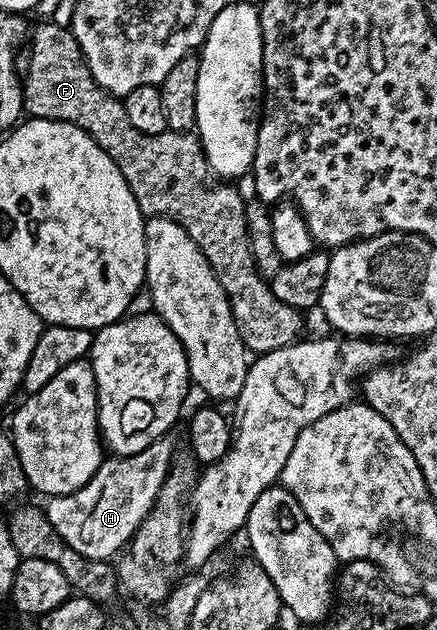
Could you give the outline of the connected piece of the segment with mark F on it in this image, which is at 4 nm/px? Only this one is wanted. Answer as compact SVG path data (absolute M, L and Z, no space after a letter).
M47 20L43 22L39 27L32 29L29 34L29 45L27 50L27 74L22 75L21 81L23 83L23 109L30 117L44 118L45 120L61 120L73 124L77 128L81 128L86 132L89 137L95 141L105 152L109 152L109 156L113 160L113 164L117 164L117 168L121 168L121 176L125 176L125 184L129 184L129 188L133 192L133 196L137 200L137 204L141 208L141 212L147 218L168 218L173 220L177 224L181 224L181 228L185 228L185 232L189 232L189 236L193 240L193 244L197 244L197 248L201 248L201 252L205 256L205 260L209 260L209 264L213 268L213 272L217 276L217 280L221 284L221 288L225 292L225 296L229 300L231 305L231 311L233 312L233 320L237 324L239 329L239 335L241 340L247 346L248 351L252 355L258 356L261 354L268 354L273 352L277 348L285 348L291 345L293 342L300 341L301 335L299 334L303 330L303 318L304 316L298 309L291 306L287 306L282 303L281 300L274 295L271 291L271 284L268 279L259 274L258 268L255 266L253 252L250 250L250 240L247 235L246 226L246 206L247 203L243 202L241 196L238 195L238 188L235 184L232 184L227 180L217 180L216 175L211 172L211 165L207 163L207 157L203 151L203 146L200 144L198 137L194 133L184 132L182 130L164 130L161 134L142 134L137 132L129 124L129 120L125 116L125 108L122 101L116 95L109 94L107 91L101 89L97 83L93 80L93 76L89 72L89 68L85 64L83 59L83 53L81 48L77 44L77 40L73 36L73 32L66 26L59 26L53 20Z

